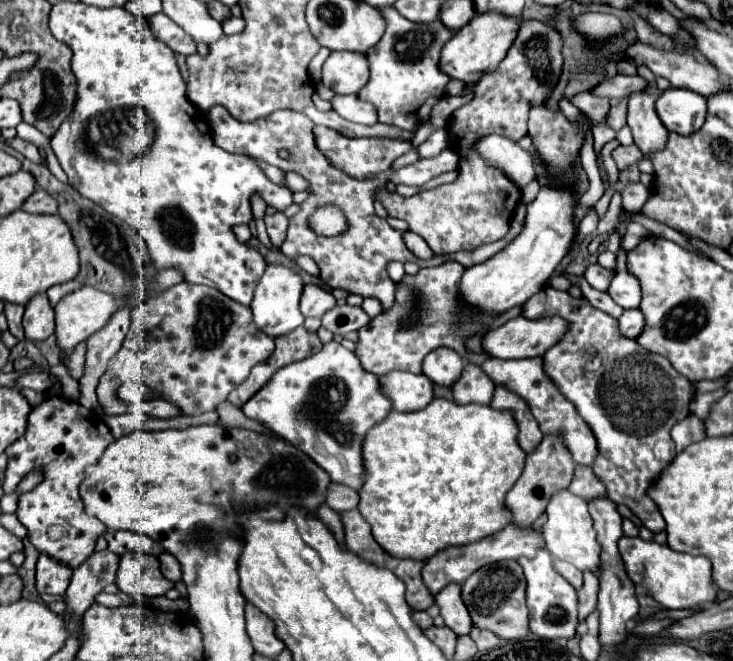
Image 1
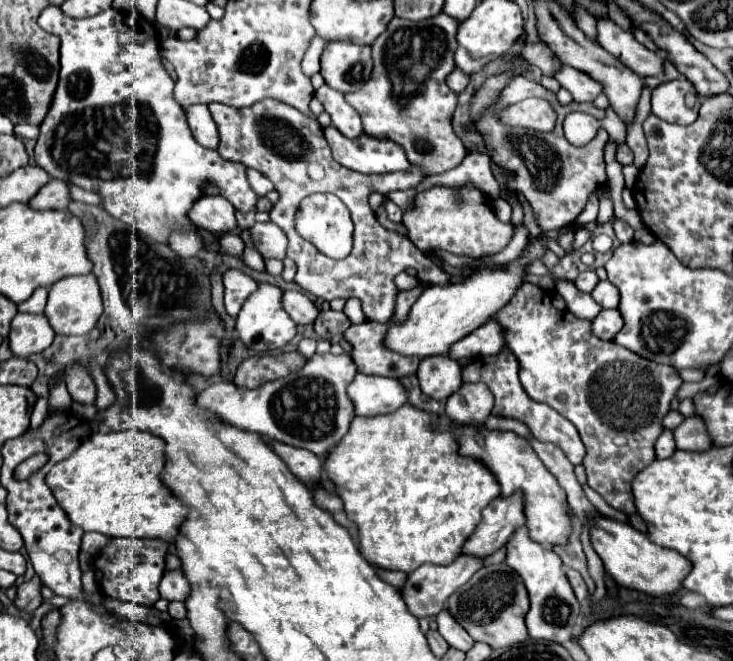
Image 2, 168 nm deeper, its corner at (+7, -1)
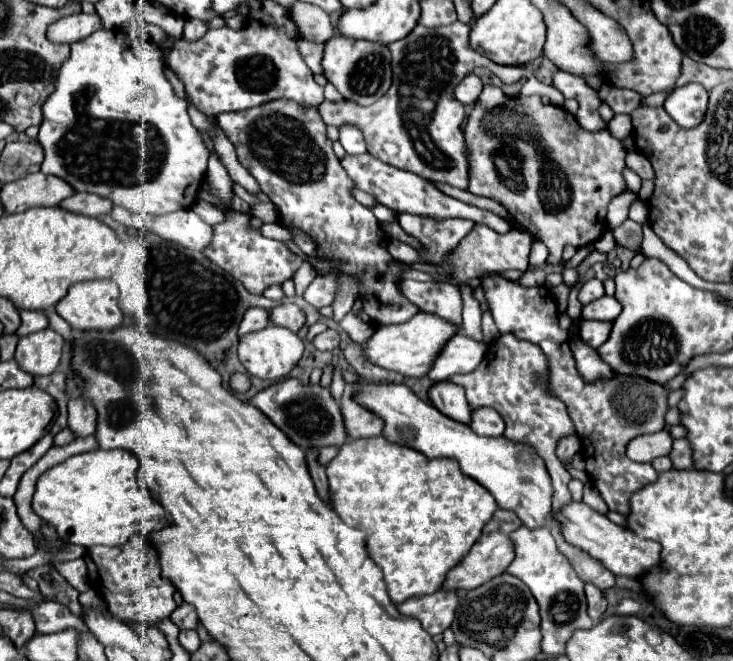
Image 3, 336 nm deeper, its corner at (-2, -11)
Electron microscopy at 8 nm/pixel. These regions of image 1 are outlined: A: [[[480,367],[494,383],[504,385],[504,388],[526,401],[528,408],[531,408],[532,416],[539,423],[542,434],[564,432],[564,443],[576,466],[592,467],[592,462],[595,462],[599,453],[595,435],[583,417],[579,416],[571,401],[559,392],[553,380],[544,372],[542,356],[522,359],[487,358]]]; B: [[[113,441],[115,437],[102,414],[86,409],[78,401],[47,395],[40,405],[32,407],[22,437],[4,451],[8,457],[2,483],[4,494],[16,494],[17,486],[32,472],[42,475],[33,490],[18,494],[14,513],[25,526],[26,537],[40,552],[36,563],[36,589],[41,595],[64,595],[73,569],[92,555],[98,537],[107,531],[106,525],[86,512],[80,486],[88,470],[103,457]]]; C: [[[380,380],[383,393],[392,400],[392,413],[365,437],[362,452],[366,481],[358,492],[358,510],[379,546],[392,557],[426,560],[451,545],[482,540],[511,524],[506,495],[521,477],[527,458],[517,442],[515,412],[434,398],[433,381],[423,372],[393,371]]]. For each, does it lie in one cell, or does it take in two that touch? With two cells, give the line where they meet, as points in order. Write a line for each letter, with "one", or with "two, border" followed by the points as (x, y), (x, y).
A: one
B: two, border (40, 554), (46, 553), (72, 569)
C: two, border (433, 397), (419, 410), (392, 410)

